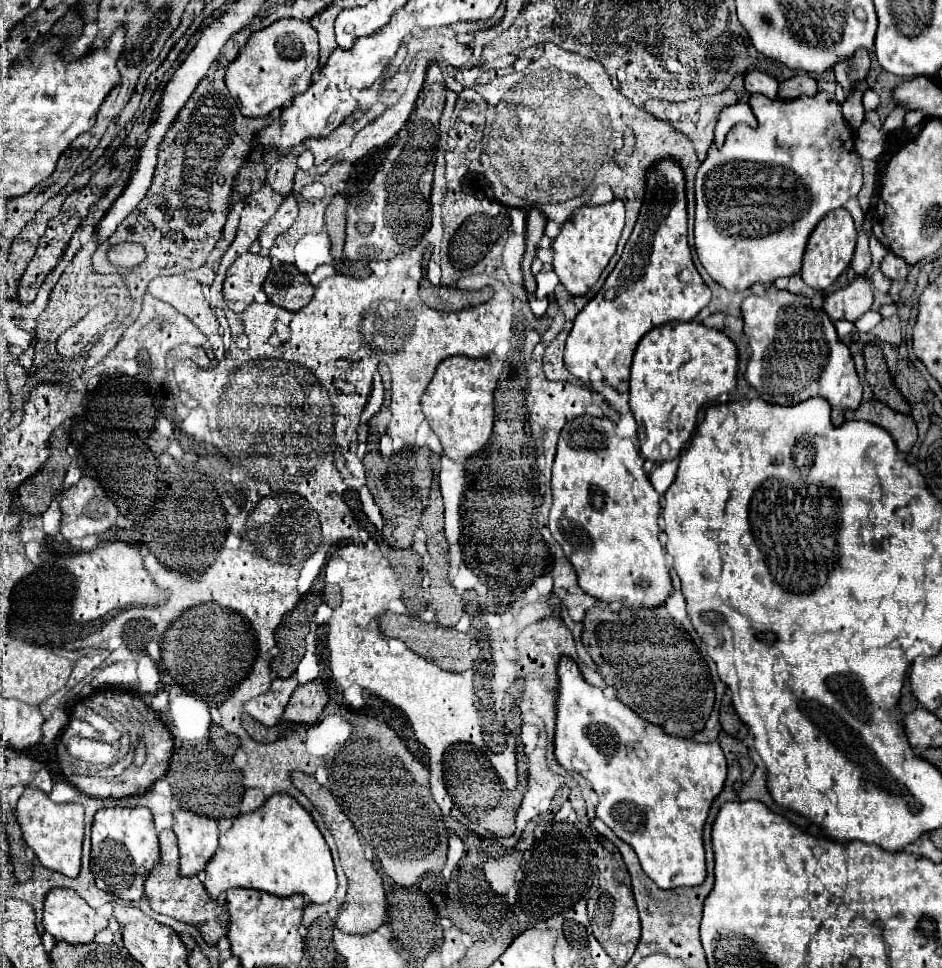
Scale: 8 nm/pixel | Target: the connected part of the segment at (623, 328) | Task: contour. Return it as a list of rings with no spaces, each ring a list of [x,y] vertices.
[[[654,169],[652,173],[648,173],[646,199],[638,223],[624,247],[624,253],[616,263],[614,271],[610,273],[610,277],[606,279],[604,287],[576,315],[574,327],[566,339],[566,349],[564,349],[566,369],[574,377],[578,377],[586,387],[594,389],[618,413],[630,411],[628,405],[630,363],[636,345],[644,337],[644,333],[668,321],[692,321],[700,313],[700,309],[710,303],[710,289],[706,287],[704,279],[698,275],[692,263],[690,247],[686,241],[686,221],[688,217],[686,217],[686,197],[684,197],[684,173],[680,173],[680,169]]]

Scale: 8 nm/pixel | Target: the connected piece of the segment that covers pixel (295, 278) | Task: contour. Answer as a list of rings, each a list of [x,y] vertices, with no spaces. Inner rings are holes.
[[[282,263],[268,271],[264,281],[264,293],[268,295],[270,303],[284,307],[288,311],[302,309],[312,297],[312,285],[304,273],[300,273],[294,265]],[[304,287],[304,291],[300,291]]]

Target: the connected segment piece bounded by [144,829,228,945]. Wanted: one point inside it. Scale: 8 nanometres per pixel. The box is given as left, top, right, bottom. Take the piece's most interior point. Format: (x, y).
(184, 898)

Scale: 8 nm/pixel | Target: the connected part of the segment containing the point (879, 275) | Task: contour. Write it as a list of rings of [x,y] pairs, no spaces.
[[[876,271],[876,273],[872,275],[872,285],[874,285],[874,289],[878,289],[878,291],[886,293],[886,291],[890,291],[892,281],[890,281],[882,271]]]

